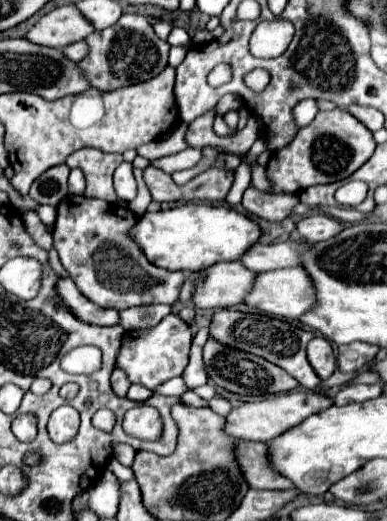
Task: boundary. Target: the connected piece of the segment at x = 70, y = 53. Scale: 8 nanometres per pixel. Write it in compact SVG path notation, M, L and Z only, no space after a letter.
M78 41L78 43L68 45L64 51L66 51L66 57L72 57L72 61L82 61L88 55L88 43Z

